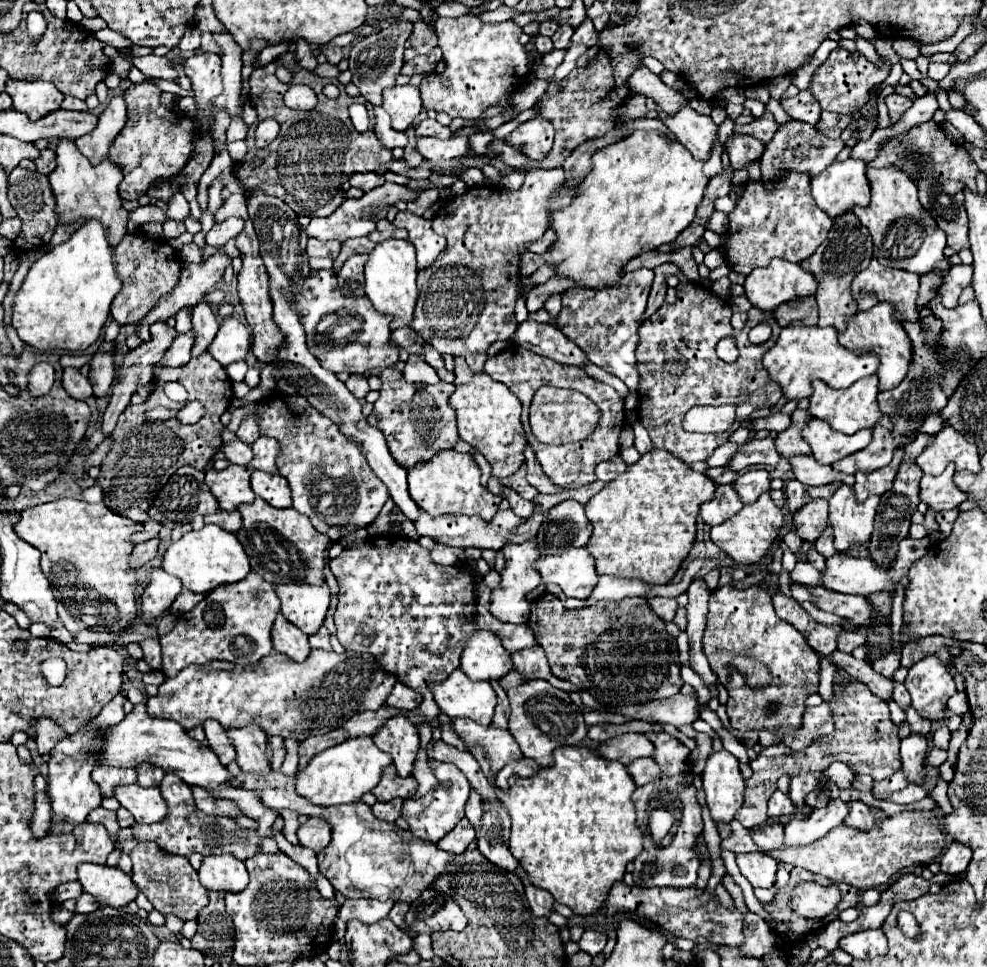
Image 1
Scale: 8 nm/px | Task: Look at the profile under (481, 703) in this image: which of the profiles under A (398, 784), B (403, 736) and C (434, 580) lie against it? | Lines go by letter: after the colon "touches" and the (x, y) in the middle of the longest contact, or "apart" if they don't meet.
A: apart
B: apart
C: touches (438, 681)

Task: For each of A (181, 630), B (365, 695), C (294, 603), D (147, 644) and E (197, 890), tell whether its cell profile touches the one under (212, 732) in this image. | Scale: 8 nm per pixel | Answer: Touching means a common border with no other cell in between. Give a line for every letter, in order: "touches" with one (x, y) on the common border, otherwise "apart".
A: apart
B: touches (216, 720)
C: apart
D: apart
E: apart

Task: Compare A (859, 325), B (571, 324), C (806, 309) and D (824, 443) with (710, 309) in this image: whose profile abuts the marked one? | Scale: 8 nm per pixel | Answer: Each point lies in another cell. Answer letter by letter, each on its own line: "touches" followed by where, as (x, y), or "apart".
A: apart
B: touches (635, 357)
C: touches (776, 321)
D: apart

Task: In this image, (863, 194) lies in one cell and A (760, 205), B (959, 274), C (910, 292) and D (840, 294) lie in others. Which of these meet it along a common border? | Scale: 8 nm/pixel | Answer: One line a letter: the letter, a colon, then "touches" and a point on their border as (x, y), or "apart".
A: touches (816, 203)
B: apart
C: apart
D: touches (842, 213)

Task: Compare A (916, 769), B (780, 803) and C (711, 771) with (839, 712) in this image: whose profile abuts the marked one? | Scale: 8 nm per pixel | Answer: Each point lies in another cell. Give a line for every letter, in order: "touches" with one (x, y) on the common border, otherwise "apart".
A: touches (900, 755)
B: touches (768, 801)
C: touches (743, 799)

